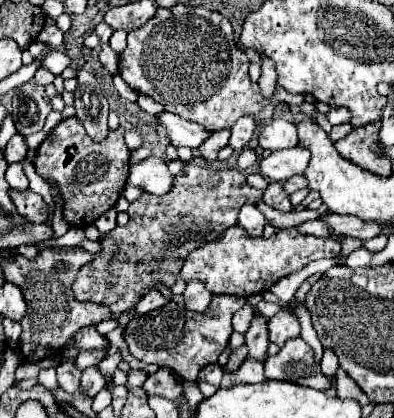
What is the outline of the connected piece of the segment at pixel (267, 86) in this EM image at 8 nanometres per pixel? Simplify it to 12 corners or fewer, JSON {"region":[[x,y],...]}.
{"region":[[261,57],[259,87],[265,97],[271,97],[277,85],[273,61]]}

